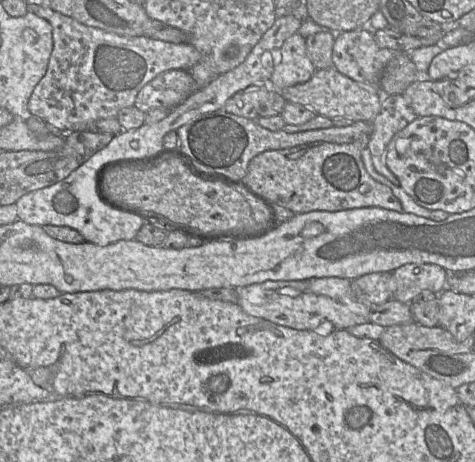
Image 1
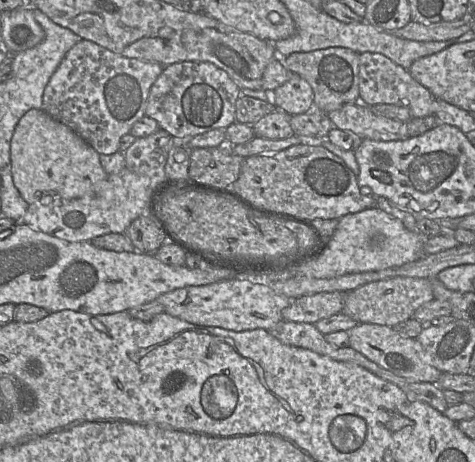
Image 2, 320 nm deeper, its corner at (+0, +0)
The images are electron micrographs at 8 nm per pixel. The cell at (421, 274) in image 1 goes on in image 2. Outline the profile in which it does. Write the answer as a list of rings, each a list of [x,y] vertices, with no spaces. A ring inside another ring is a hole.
[[[397,276],[367,283],[347,292],[341,313],[349,316],[358,324],[371,323],[395,327],[412,318],[419,307],[434,299],[430,279]]]

